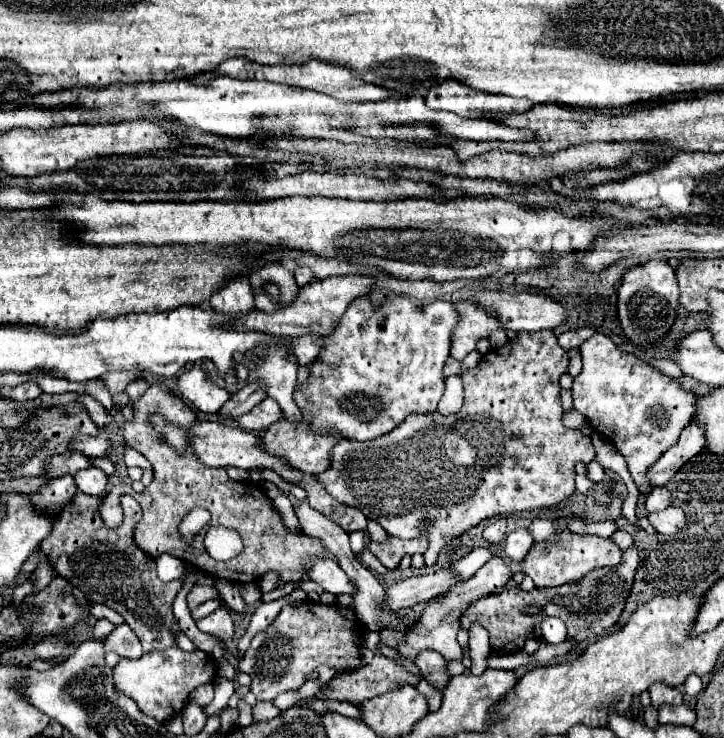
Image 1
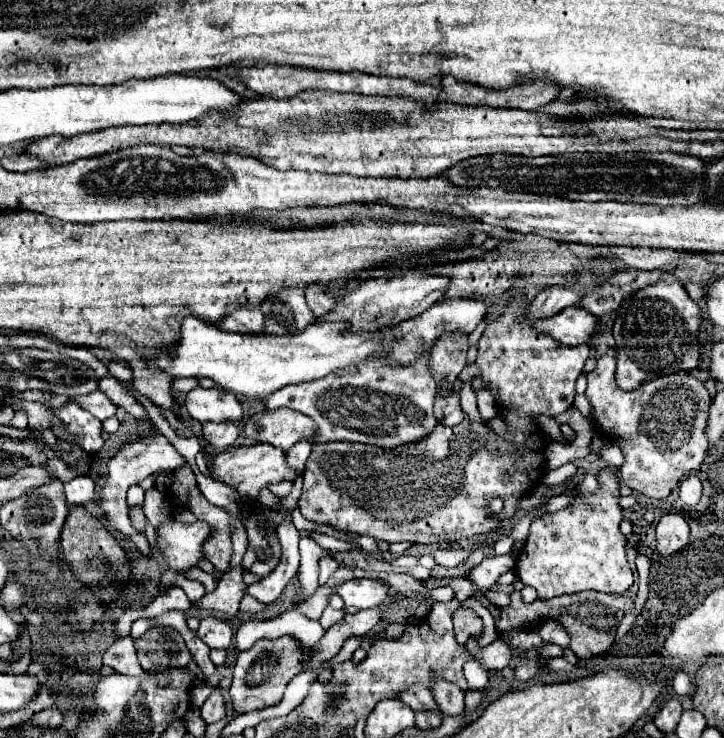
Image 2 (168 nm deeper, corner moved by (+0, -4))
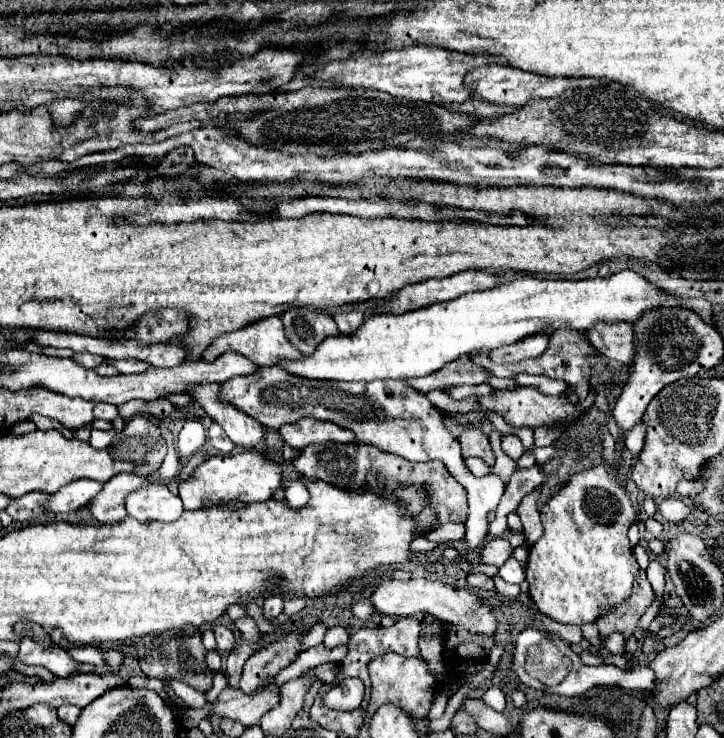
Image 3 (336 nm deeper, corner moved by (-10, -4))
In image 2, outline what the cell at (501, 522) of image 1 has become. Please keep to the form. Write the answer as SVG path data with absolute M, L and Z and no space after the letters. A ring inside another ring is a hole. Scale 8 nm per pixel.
M495 556L495 558L487 558L483 560L477 568L473 568L467 578L477 586L477 588L491 588L497 578L503 574L503 572L509 572L513 570L515 566L515 558L513 556Z

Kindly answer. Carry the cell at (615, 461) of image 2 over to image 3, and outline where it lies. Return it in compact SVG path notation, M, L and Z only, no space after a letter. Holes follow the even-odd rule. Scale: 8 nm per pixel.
M639 422L639 424L635 424L631 432L627 432L625 446L629 448L629 452L631 452L631 456L633 456L633 458L641 452L641 448L643 448L643 438L645 438L645 436L643 436L643 424L641 424L641 422Z

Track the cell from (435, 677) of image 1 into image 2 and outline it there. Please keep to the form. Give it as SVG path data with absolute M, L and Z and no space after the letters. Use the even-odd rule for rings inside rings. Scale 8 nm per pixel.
M437 678L431 686L431 692L443 714L461 716L465 712L465 702L463 702L465 692L459 690L455 684L449 684L449 682L443 682Z

